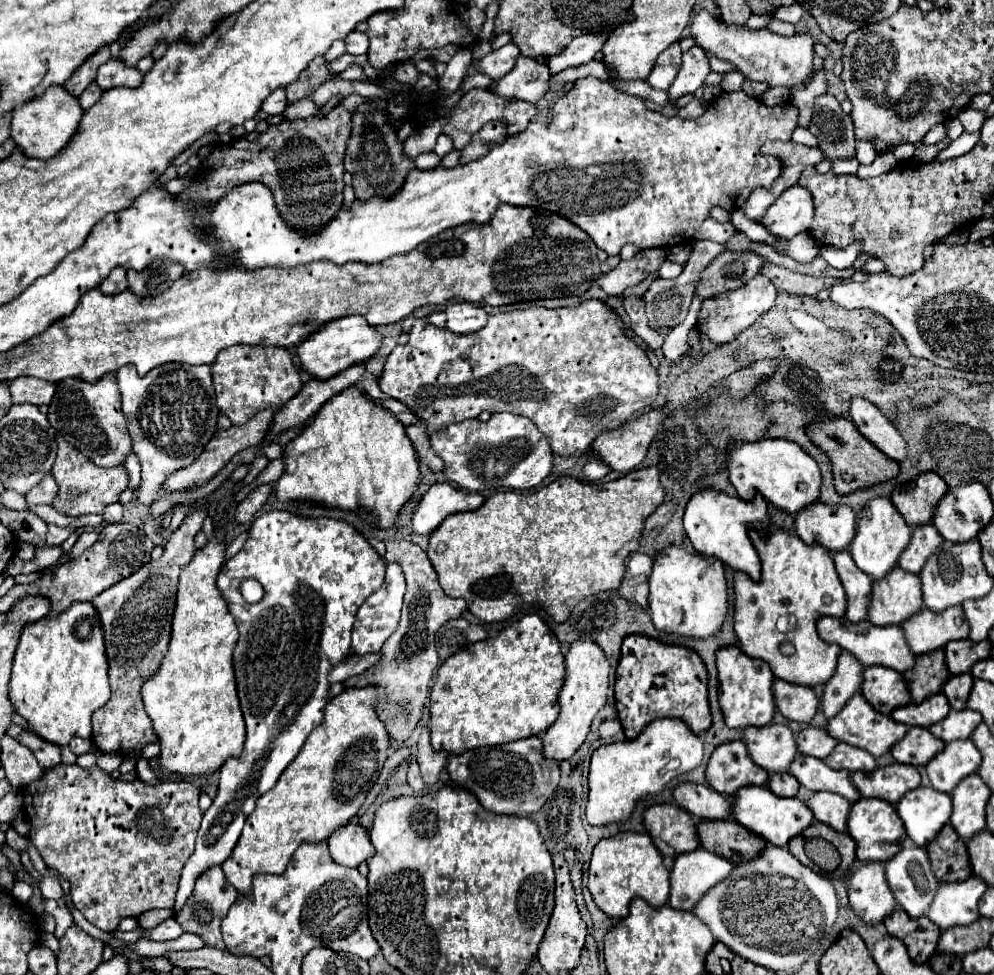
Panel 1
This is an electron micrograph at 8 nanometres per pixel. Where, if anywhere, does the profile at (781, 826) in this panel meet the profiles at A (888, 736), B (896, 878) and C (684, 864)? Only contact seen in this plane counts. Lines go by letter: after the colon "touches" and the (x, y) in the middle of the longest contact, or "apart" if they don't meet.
A: apart
B: apart
C: apart

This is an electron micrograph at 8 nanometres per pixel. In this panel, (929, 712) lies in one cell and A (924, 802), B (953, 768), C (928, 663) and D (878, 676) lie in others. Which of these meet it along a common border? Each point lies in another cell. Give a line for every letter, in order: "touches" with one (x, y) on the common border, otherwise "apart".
A: apart
B: apart
C: touches (924, 699)
D: touches (899, 707)

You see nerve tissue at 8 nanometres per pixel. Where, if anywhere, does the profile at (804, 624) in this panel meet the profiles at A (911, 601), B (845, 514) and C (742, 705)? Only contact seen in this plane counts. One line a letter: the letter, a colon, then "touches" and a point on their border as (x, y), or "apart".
A: apart
B: touches (812, 543)
C: touches (757, 658)

